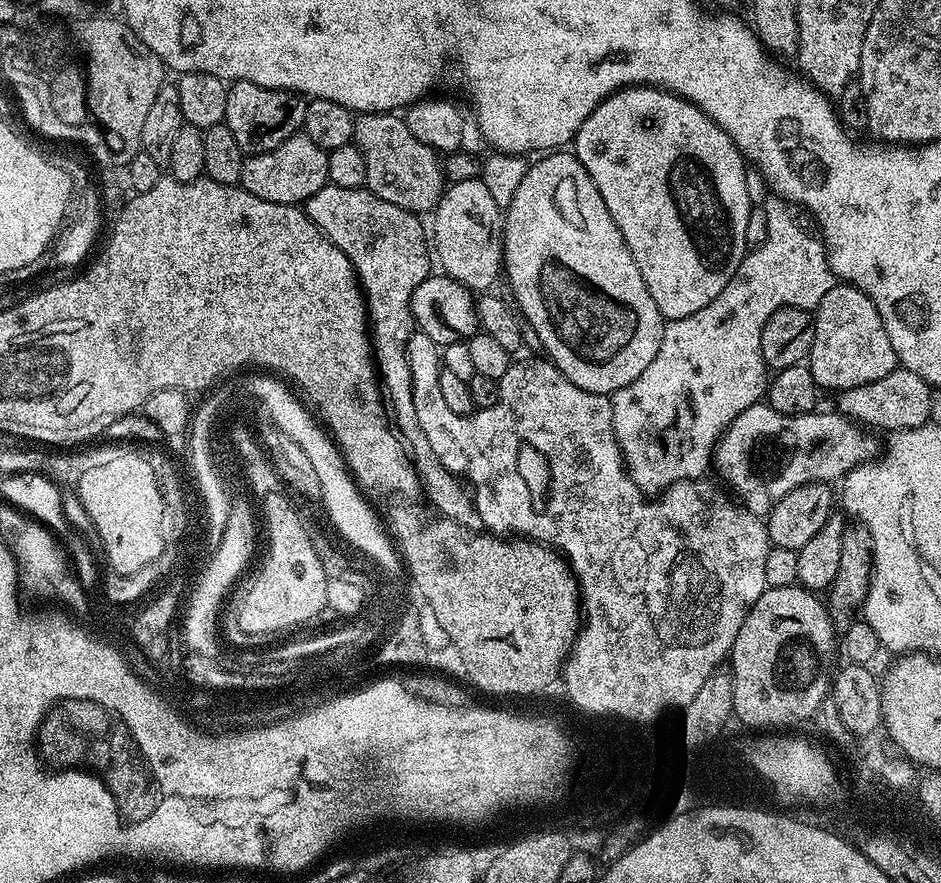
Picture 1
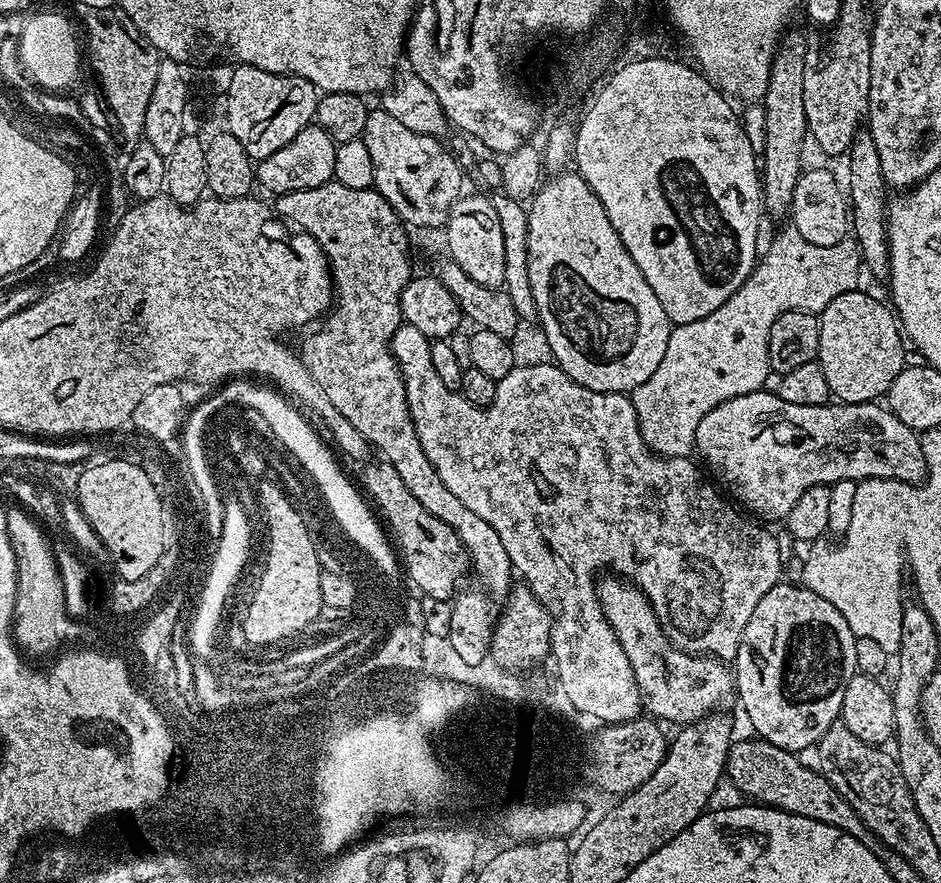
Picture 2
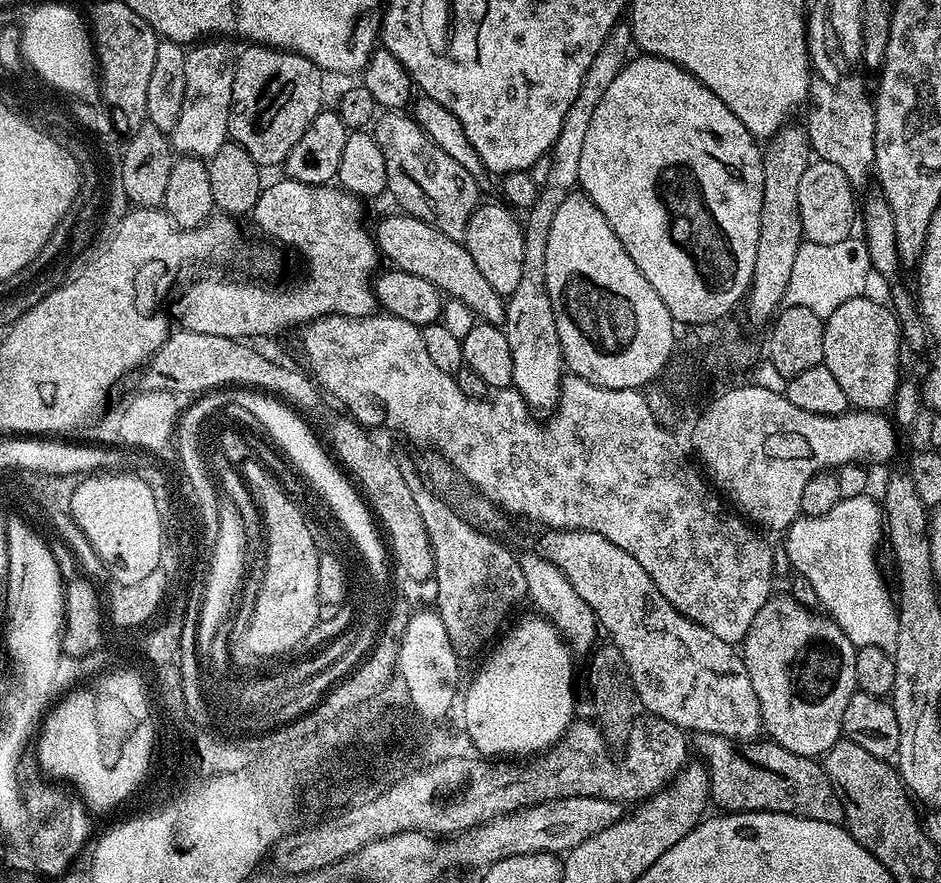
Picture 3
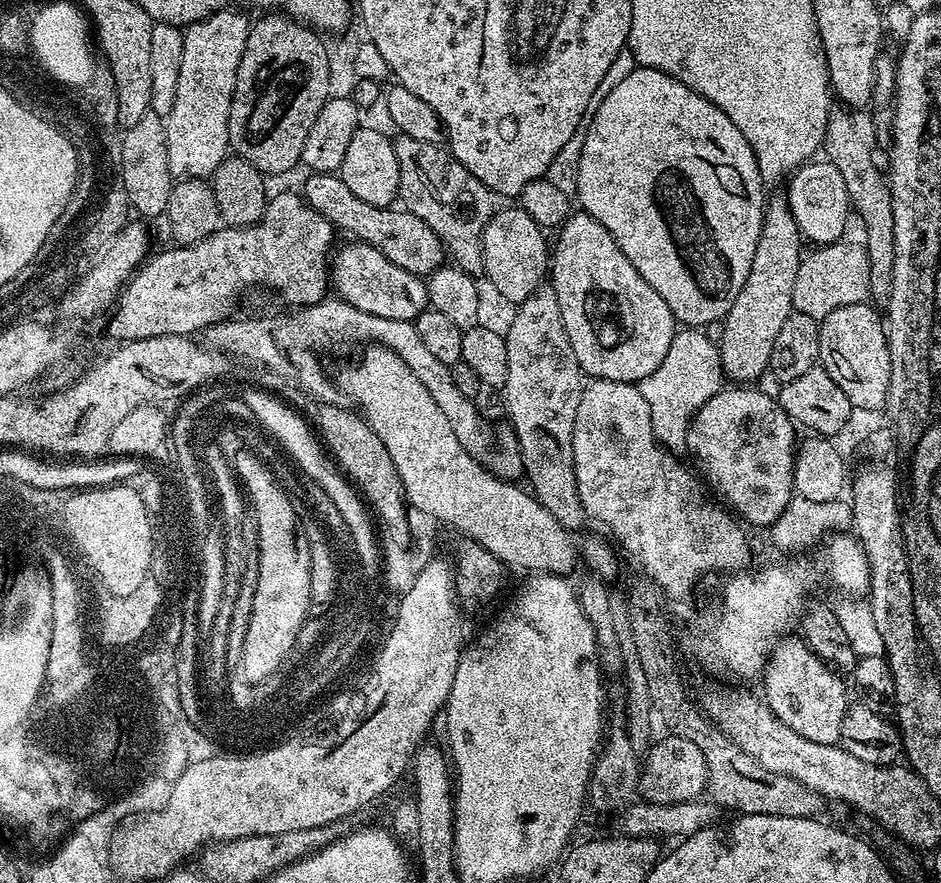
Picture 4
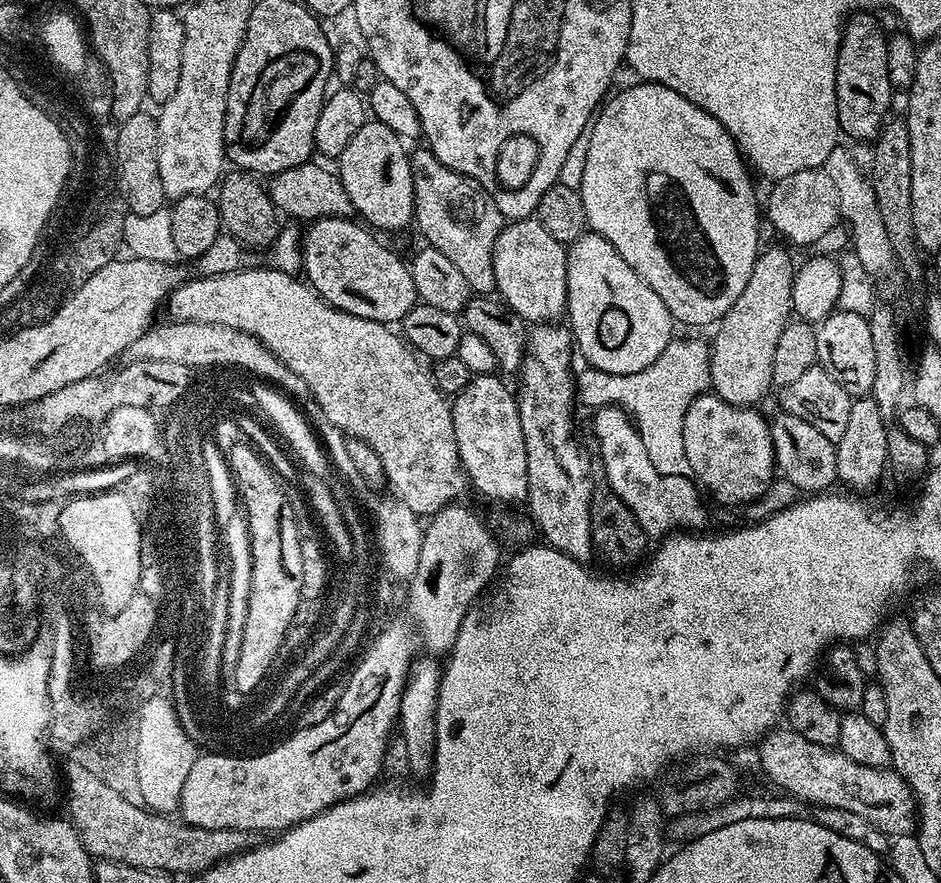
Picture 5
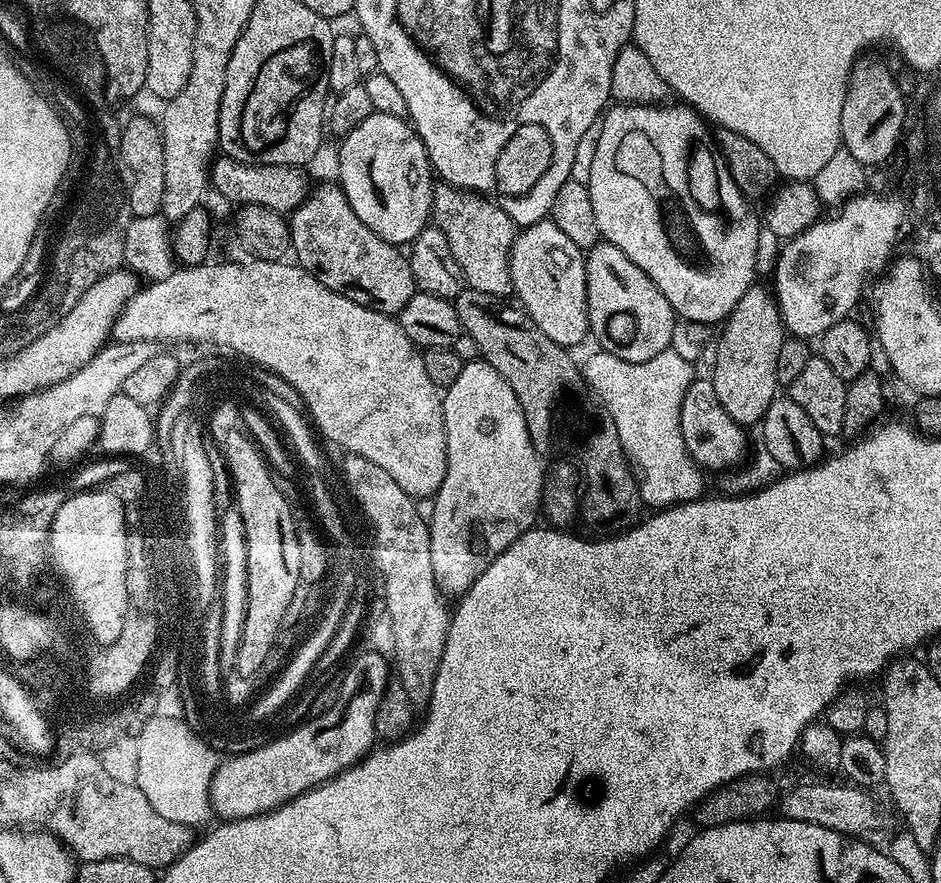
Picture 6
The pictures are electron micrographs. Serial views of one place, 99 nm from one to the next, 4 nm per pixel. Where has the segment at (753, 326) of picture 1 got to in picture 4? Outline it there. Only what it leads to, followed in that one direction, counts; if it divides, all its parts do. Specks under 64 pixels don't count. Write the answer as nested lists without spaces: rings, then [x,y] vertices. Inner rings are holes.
[[[845,239],[843,242],[817,247],[801,259],[798,278],[794,278],[792,307],[802,314],[810,314],[816,321],[838,310],[838,306],[863,304],[869,299],[870,262],[861,241]]]

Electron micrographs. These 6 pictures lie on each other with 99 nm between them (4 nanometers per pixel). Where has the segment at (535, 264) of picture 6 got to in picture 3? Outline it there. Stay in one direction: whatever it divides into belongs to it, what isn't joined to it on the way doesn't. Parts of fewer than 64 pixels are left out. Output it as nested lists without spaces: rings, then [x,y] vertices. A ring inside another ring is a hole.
[[[481,203],[466,226],[462,243],[470,258],[474,258],[478,270],[482,270],[486,282],[490,282],[490,286],[494,286],[500,296],[509,298],[522,279],[523,240],[526,232],[525,229],[520,229],[519,222],[512,217],[513,209],[501,204]]]

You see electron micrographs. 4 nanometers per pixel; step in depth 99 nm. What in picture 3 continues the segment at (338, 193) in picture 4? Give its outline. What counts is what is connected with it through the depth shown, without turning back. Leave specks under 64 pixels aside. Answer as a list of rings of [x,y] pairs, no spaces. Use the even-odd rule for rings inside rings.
[[[407,214],[399,215],[382,217],[377,222],[376,228],[374,224],[374,239],[376,247],[380,250],[381,257],[387,263],[389,260],[392,263],[389,265],[395,271],[414,274],[414,278],[426,278],[426,282],[433,284],[445,297],[461,300],[471,310],[473,315],[483,321],[483,323],[503,325],[506,305],[505,297],[500,296],[498,290],[494,290],[494,286],[490,286],[490,282],[486,282],[485,276],[482,275],[482,270],[478,270],[474,258],[470,258],[470,254],[463,243],[450,238],[446,234],[442,234],[442,230],[430,226],[430,222],[422,222],[422,218],[414,218]]]

